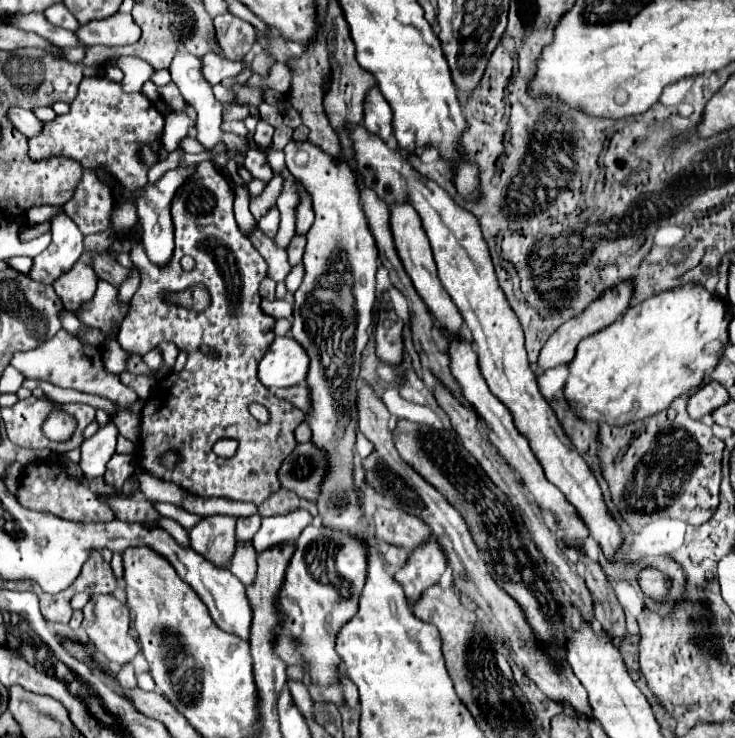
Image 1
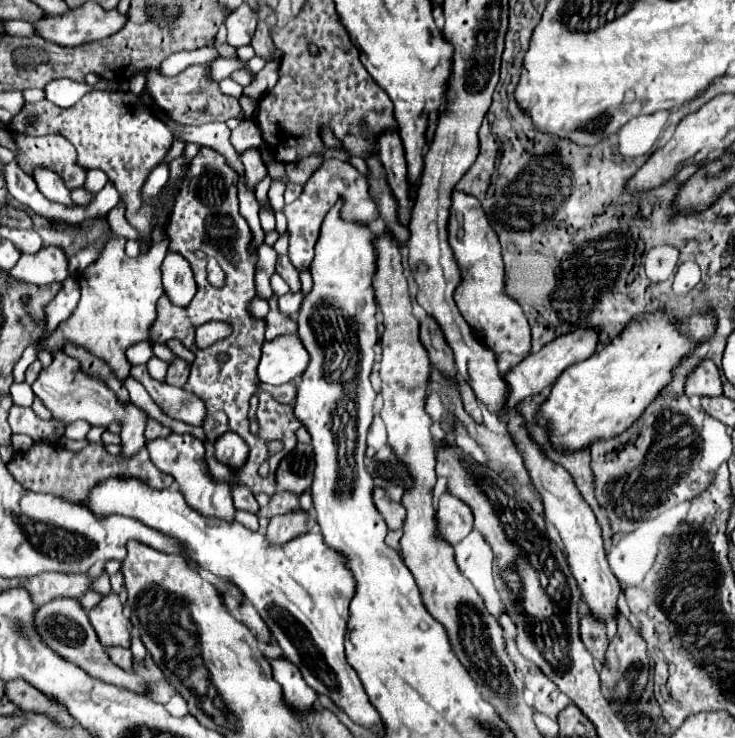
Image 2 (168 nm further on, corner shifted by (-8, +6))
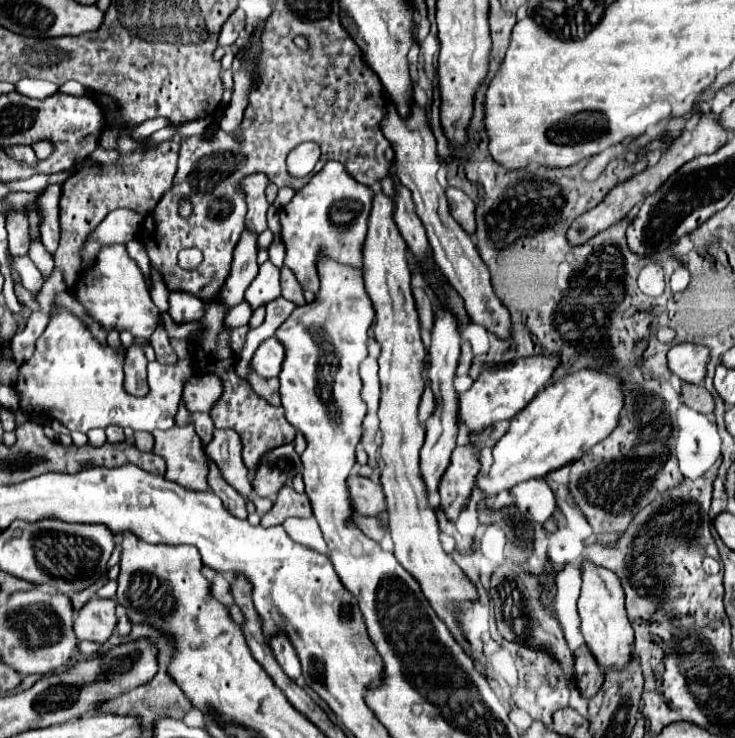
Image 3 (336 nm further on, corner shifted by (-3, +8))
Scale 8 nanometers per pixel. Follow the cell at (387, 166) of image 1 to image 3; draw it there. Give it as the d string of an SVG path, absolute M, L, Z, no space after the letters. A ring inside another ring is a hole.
M447 188L447 202L451 208L451 216L469 232L475 232L475 204L467 194L463 194L459 188Z

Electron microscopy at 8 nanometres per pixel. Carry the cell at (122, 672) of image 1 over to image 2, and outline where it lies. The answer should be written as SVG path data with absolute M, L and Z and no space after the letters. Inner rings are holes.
M108 648L108 654L120 668L124 668L128 672L134 672L134 656L132 656L130 650L126 650L126 648Z

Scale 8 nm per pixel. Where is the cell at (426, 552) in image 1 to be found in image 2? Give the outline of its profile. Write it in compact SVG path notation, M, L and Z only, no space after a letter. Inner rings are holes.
M444 492L436 502L436 530L438 538L442 538L448 544L462 542L472 532L472 512L470 508Z

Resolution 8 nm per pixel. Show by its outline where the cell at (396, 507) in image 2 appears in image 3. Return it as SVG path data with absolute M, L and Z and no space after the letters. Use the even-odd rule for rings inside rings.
M351 474L351 478L347 478L347 490L351 494L351 506L355 506L357 514L361 516L383 514L385 494L379 484L359 474Z

